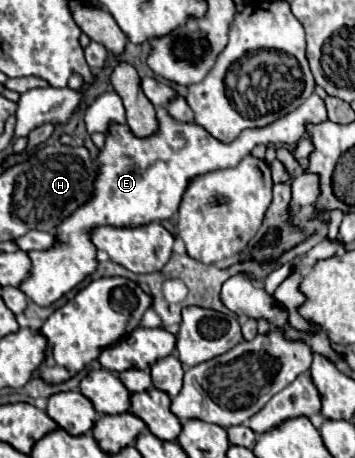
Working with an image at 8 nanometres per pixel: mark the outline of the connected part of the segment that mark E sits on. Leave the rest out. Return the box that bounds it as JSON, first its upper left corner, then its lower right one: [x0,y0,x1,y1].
[18,94,326,306]

